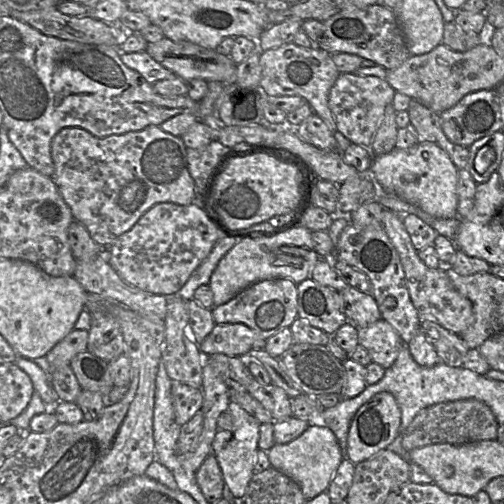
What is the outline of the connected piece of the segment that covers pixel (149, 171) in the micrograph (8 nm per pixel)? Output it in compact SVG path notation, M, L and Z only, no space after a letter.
M155 125L104 138L96 137L83 128L66 127L51 142L51 157L55 167L51 178L71 209L74 220L86 227L97 244L106 246L128 231L153 205L162 202L189 205L198 200L186 156L187 147L181 137L167 133Z

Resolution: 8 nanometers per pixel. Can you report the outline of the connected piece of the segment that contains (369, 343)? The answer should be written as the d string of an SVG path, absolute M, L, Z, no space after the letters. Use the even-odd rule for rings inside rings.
M380 319L368 327L359 328L359 344L369 353L372 363L389 368L406 344L386 320Z

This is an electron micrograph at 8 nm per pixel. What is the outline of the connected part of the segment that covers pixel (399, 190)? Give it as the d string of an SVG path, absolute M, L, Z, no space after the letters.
M421 142L407 149L394 148L391 152L374 156L370 166L373 177L382 189L399 199L411 203L437 219L458 216L458 168L441 147Z

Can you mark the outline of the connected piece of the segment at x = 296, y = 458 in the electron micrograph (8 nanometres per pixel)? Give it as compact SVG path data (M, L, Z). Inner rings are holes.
M310 425L297 439L287 444L274 444L267 451L271 467L293 479L301 488L305 499L313 499L327 489L338 469L343 454L331 429Z

